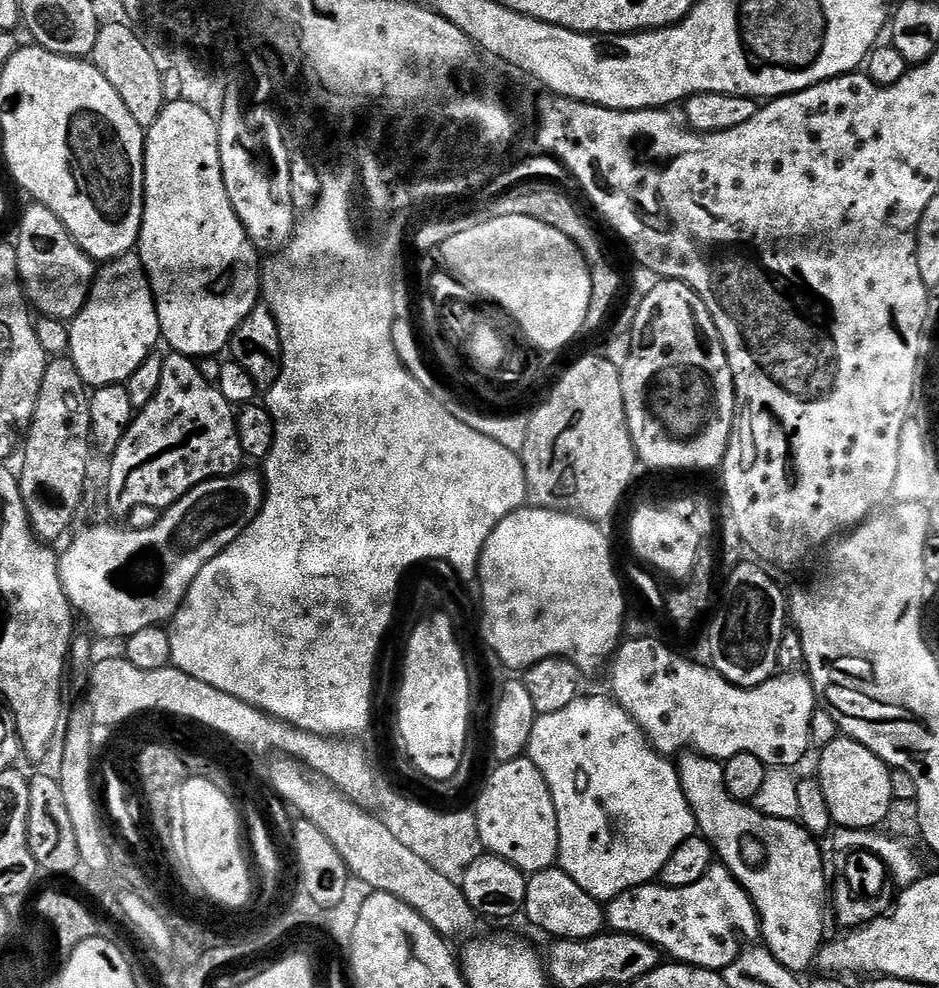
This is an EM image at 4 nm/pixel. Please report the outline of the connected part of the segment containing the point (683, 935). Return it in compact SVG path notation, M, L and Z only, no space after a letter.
M719 862L713 863L712 868L706 870L706 874L702 874L702 878L698 878L698 882L694 882L694 886L666 888L659 882L653 882L651 884L643 884L637 888L631 888L622 894L618 894L618 898L607 901L606 924L612 932L620 932L624 936L637 936L646 942L650 942L655 948L659 948L665 957L671 958L673 961L682 964L690 964L694 968L710 968L713 970L722 970L726 966L730 966L730 962L737 960L741 952L755 941L752 939L757 939L757 937L760 936L760 917L756 914L756 907L752 905L752 899L748 897L748 891L733 878L730 874L730 870Z

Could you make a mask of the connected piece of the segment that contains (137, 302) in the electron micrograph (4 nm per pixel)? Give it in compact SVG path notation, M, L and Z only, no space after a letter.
M129 254L117 260L105 263L104 268L95 273L92 288L88 291L88 300L85 301L80 313L68 324L70 334L70 346L67 355L74 362L78 374L88 384L89 389L95 390L107 384L124 384L134 370L142 362L146 362L148 356L153 355L152 348L157 343L161 343L160 323L156 313L156 299L152 296L152 290L148 287L148 282L139 259L135 255Z

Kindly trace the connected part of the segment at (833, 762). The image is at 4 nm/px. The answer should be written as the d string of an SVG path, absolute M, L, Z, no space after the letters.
M823 706L817 707L814 718L810 718L811 747L824 748L824 753L820 756L818 779L822 794L826 794L826 806L830 806L832 823L842 828L875 829L894 807L890 790L890 769L857 740L836 740L836 736L840 735L838 722L834 722L834 718Z

